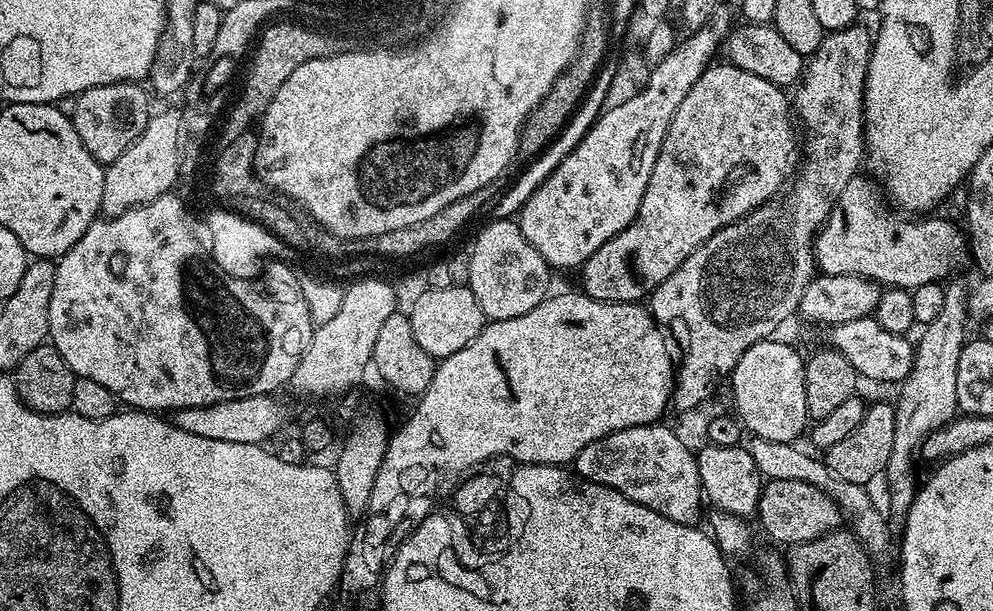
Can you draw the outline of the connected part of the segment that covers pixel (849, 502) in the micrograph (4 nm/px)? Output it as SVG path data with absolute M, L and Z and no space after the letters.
M749 432L741 433L739 446L750 454L755 462L756 469L768 480L778 481L804 481L808 485L818 486L823 493L835 501L840 515L846 521L847 527L856 535L858 542L868 552L868 557L872 559L873 565L877 569L883 570L888 563L894 560L894 542L891 532L888 530L889 517L878 505L873 504L868 490L858 483L849 482L846 478L839 476L831 470L819 457L812 457L804 451L796 448L797 445L770 442L769 439L762 439Z

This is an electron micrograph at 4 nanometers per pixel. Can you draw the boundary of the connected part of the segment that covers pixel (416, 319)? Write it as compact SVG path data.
M450 285L446 290L423 289L424 293L412 304L412 312L407 313L410 330L414 332L414 342L426 350L437 361L445 360L450 354L458 354L484 329L486 317L482 307L468 286Z

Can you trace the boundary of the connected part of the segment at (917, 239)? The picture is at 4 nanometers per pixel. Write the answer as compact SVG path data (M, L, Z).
M857 174L846 182L828 220L816 234L817 269L825 276L861 276L881 286L909 290L947 281L951 272L969 263L970 240L961 225L959 228L948 220L928 219L932 218L909 218L901 214L886 203L881 189L867 175Z

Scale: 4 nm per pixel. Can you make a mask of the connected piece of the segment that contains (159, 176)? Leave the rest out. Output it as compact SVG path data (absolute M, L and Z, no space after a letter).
M160 112L149 115L148 125L114 158L114 162L104 169L102 182L102 202L100 211L111 218L131 208L142 206L146 202L154 202L160 196L169 195L181 179L180 161L182 159L178 146L178 122L180 112Z

